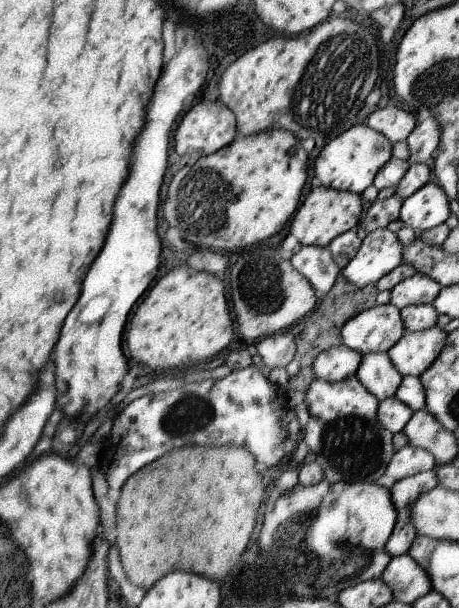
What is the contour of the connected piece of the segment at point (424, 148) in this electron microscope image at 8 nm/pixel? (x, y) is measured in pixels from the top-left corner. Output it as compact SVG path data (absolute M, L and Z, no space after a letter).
M426 118L418 122L416 128L406 138L410 149L409 166L412 164L425 164L426 160L436 154L440 142L440 122L436 118Z

